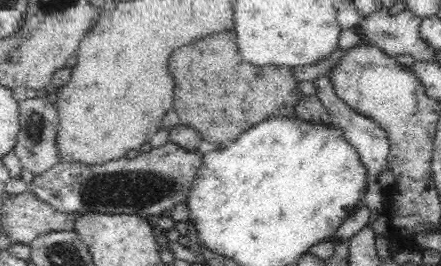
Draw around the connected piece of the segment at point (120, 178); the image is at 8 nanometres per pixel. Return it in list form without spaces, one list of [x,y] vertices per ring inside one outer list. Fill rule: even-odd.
[[[167,142],[140,153],[132,159],[120,157],[102,165],[87,165],[82,161],[59,161],[48,171],[35,176],[30,189],[55,210],[74,213],[108,215],[136,214],[141,218],[168,213],[174,205],[185,201],[190,183],[202,163],[202,155]]]

